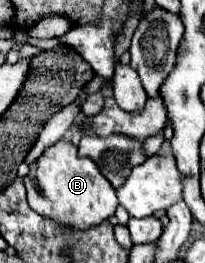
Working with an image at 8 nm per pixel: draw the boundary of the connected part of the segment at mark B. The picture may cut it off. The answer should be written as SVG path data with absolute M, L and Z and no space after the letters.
M56 142L50 146L32 166L28 176L24 176L24 186L28 192L28 204L34 212L44 218L52 218L70 230L88 230L96 224L102 224L118 206L116 190L100 174L98 166L90 158L78 158L78 152L68 142Z

